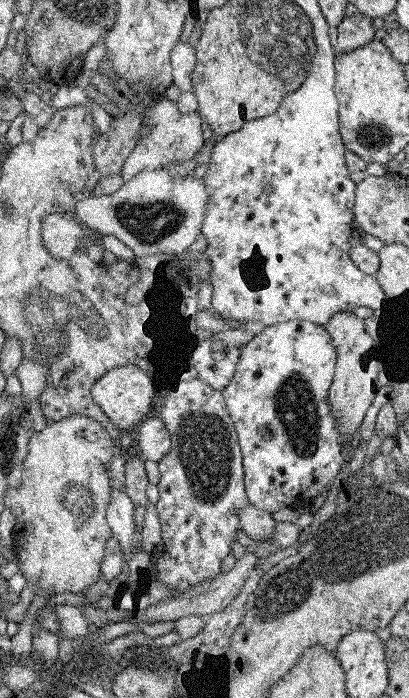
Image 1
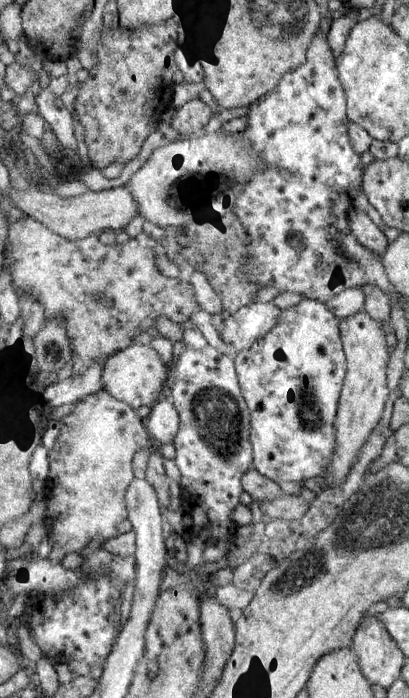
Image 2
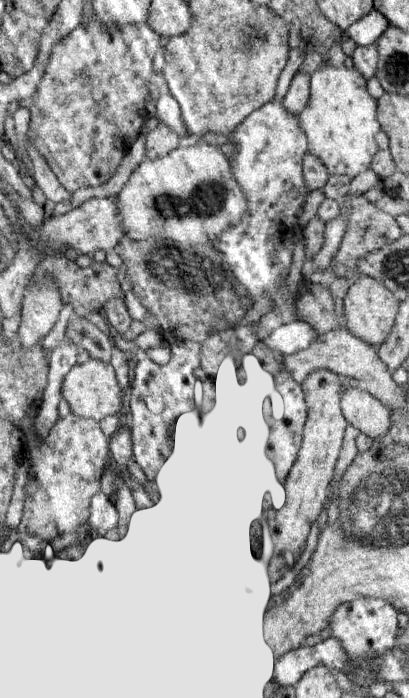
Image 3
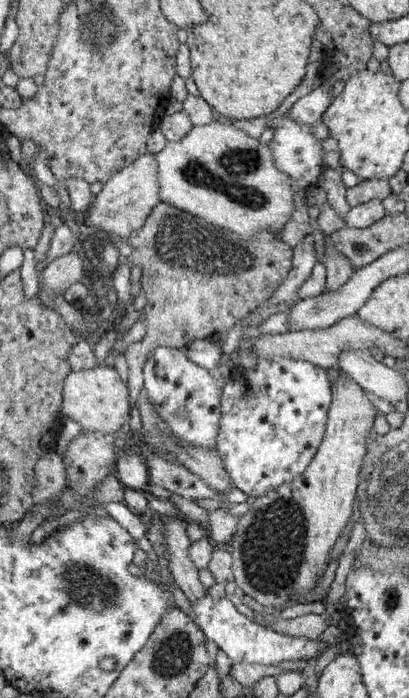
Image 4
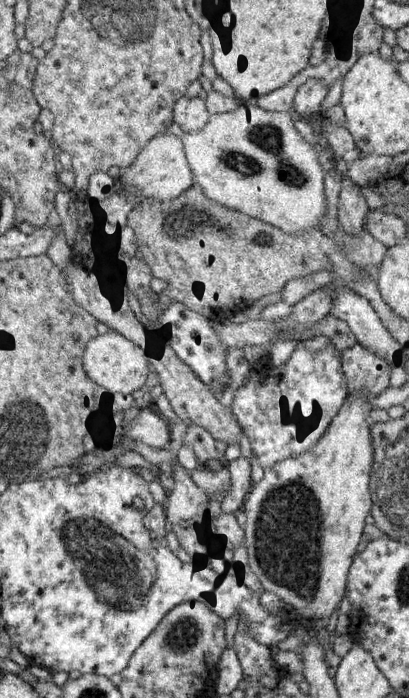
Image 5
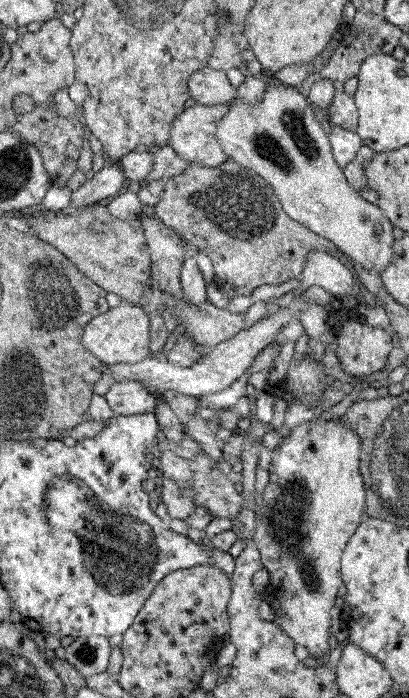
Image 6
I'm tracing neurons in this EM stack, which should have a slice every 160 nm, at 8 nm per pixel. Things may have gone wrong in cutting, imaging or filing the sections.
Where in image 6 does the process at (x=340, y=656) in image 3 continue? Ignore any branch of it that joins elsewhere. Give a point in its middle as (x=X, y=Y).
(x=71, y=538)

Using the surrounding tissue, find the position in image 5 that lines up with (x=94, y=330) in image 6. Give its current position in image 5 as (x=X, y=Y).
(x=82, y=356)

